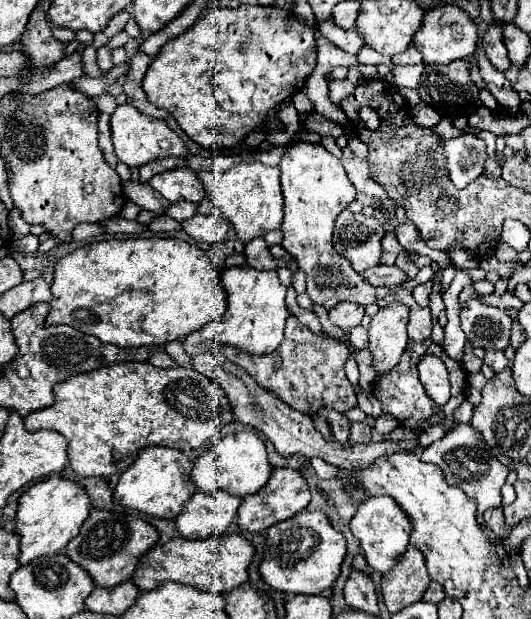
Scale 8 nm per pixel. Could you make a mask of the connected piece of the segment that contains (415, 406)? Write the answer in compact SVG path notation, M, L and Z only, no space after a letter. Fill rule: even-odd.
M426 339L422 341L409 341L408 348L404 352L401 357L401 362L399 362L399 366L395 368L395 370L391 370L389 372L389 376L385 376L379 384L375 384L375 388L373 388L373 394L375 394L375 398L383 404L383 412L389 412L389 414L393 414L397 420L399 420L399 424L403 424L403 426L407 426L407 428L417 428L421 422L425 422L425 420L429 420L429 418L433 418L437 412L445 412L445 418L443 418L443 426L445 426L445 430L449 432L453 426L455 426L455 420L453 420L453 414L455 414L455 410L463 404L463 400L465 400L465 390L467 390L467 370L463 368L463 364L461 362L457 362L457 360L453 360L453 358L449 358L445 352L443 352L443 348L440 345L433 342L431 339ZM425 354L433 354L445 360L445 364L447 364L447 370L449 370L449 378L451 378L451 386L455 386L455 388L461 388L459 392L455 392L453 396L451 396L451 400L441 408L441 406L437 406L427 394L425 394L425 388L421 388L421 382L419 382L419 375L417 370L417 364L421 359L421 356Z

